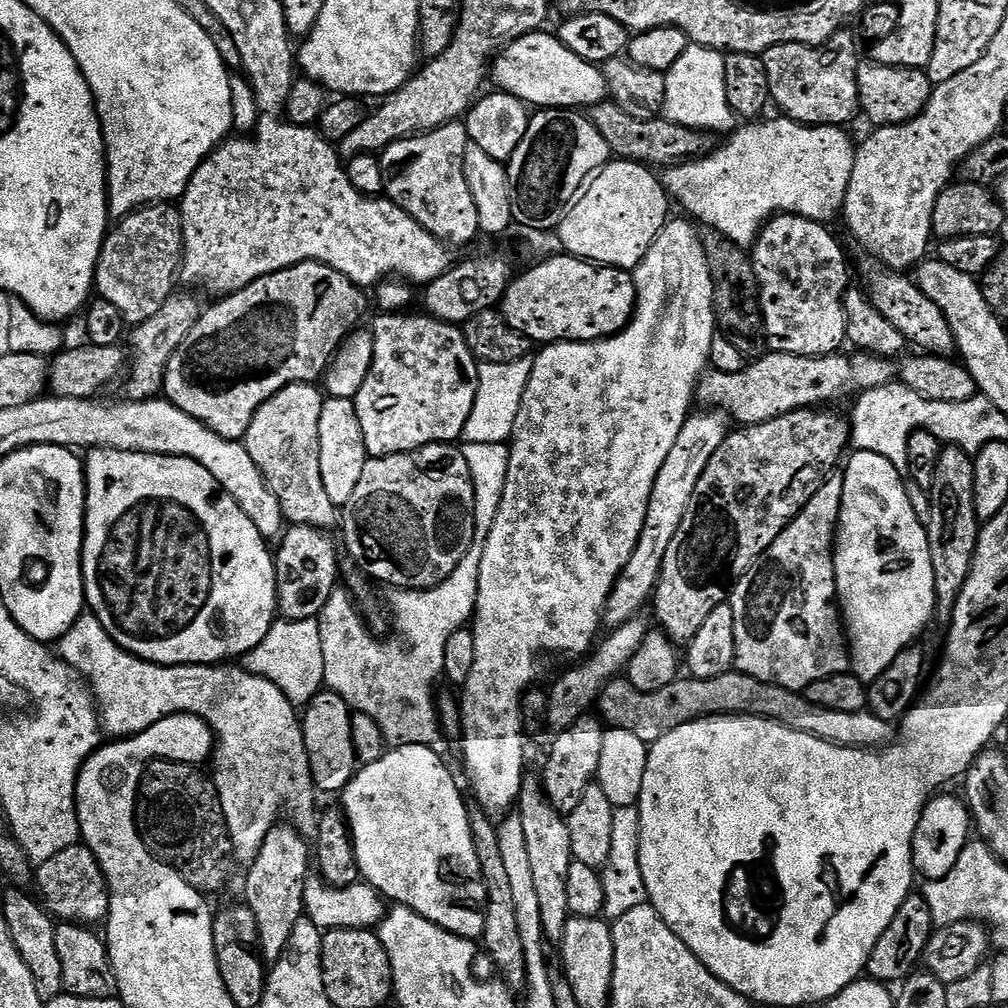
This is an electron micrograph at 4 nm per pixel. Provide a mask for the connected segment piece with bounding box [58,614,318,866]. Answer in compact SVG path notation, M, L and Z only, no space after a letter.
M82 614L77 618L74 626L58 642L58 648L60 648L60 652L58 651L59 659L63 660L77 677L85 676L85 678L80 678L86 681L87 687L94 697L94 703L98 709L100 727L107 735L109 732L109 737L127 738L129 736L136 736L138 733L146 731L150 726L154 726L154 722L162 722L162 718L173 716L174 714L182 714L183 712L191 716L200 716L211 726L214 737L214 751L210 757L210 765L212 764L210 779L213 786L218 790L220 805L228 823L228 839L230 841L231 851L234 853L234 856L237 856L241 860L241 865L247 866L252 863L252 859L258 854L258 850L262 846L266 834L281 819L280 811L283 808L289 808L292 811L292 817L290 817L291 823L299 828L301 832L305 834L315 833L318 819L318 807L316 808L318 792L312 782L308 751L304 745L302 720L298 715L297 709L293 707L286 694L274 682L268 681L264 677L256 676L254 673L247 672L240 666L237 666L237 668L228 668L232 666L217 666L214 664L151 664L148 660L142 660L140 657L134 656L131 652L126 651L126 649L120 648L114 642L114 638L110 638L110 634L102 626L102 622L98 622L98 618L91 614Z

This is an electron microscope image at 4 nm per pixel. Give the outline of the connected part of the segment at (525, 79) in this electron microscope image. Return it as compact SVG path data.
M541 30L526 34L512 43L507 43L500 48L498 55L491 61L490 76L496 79L495 87L502 92L510 93L524 104L536 110L545 108L563 108L565 110L587 110L593 104L603 104L609 99L608 83L603 71L597 65L586 62L574 54L564 43L559 35Z

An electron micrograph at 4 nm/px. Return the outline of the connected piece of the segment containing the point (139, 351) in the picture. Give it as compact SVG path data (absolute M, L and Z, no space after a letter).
M173 294L164 304L162 310L158 310L158 314L154 314L154 318L146 318L146 322L135 325L130 332L130 340L132 336L132 352L130 348L130 367L126 372L126 380L128 376L128 385L125 386L124 392L129 401L134 400L151 400L159 397L164 391L164 375L168 369L170 358L174 354L174 350L178 350L178 346L182 346L182 342L186 338L186 334L190 334L190 330L196 325L196 321L200 318L202 304L199 304L192 296L180 296Z

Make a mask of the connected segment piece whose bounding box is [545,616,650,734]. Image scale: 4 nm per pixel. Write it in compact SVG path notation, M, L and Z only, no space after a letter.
M643 617L628 620L622 626L613 629L586 658L586 662L568 671L560 677L558 682L549 689L548 710L545 715L546 722L552 725L553 733L564 732L580 719L583 719L586 710L597 703L601 690L609 681L617 679L628 667L630 658L637 653L638 646L642 644L650 631L650 626L643 621Z

